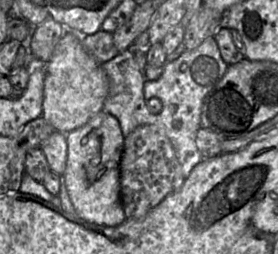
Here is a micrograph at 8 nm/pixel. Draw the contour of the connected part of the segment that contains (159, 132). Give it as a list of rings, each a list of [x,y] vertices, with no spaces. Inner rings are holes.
[[[140,125],[125,138],[120,182],[121,200],[127,219],[144,218],[169,194],[178,191],[185,179],[174,146],[161,128]]]

